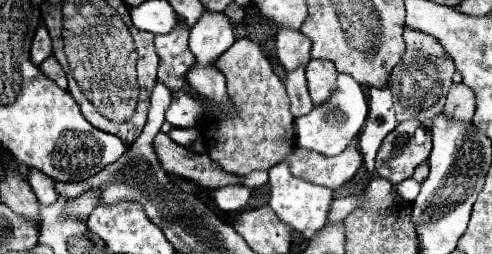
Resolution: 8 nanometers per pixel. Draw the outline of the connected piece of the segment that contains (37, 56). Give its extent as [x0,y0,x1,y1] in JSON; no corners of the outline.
[31,25,53,65]

